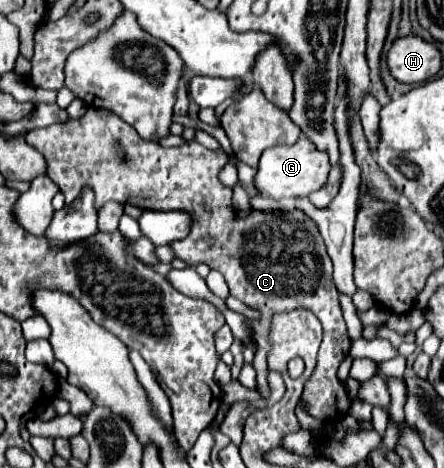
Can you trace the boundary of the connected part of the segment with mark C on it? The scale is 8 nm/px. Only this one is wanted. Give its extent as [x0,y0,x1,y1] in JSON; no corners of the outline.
[24,108,350,418]

